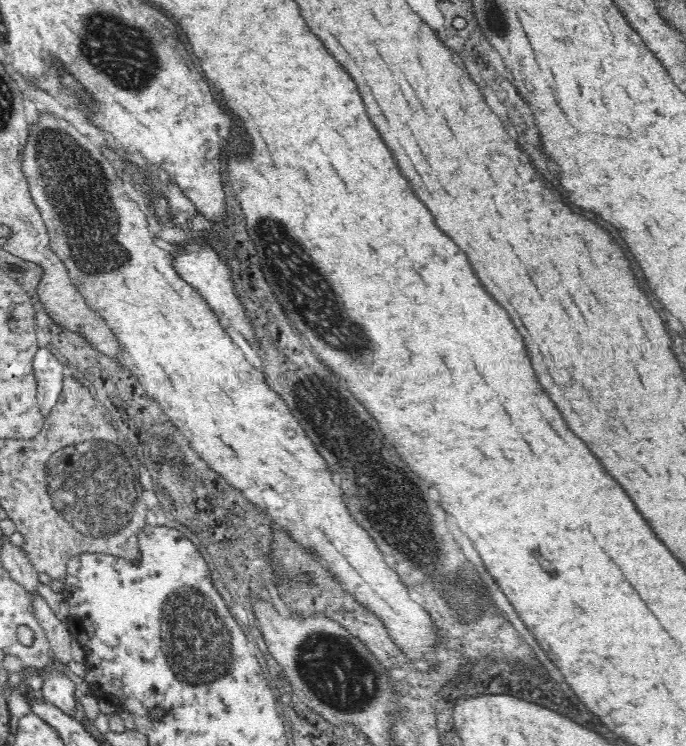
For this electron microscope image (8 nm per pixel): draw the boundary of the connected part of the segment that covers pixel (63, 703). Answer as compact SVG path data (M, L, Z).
M53 668L46 674L42 674L44 681L42 690L42 701L57 706L66 715L74 717L75 711L80 710L80 705L76 700L75 685L63 674L61 670Z

